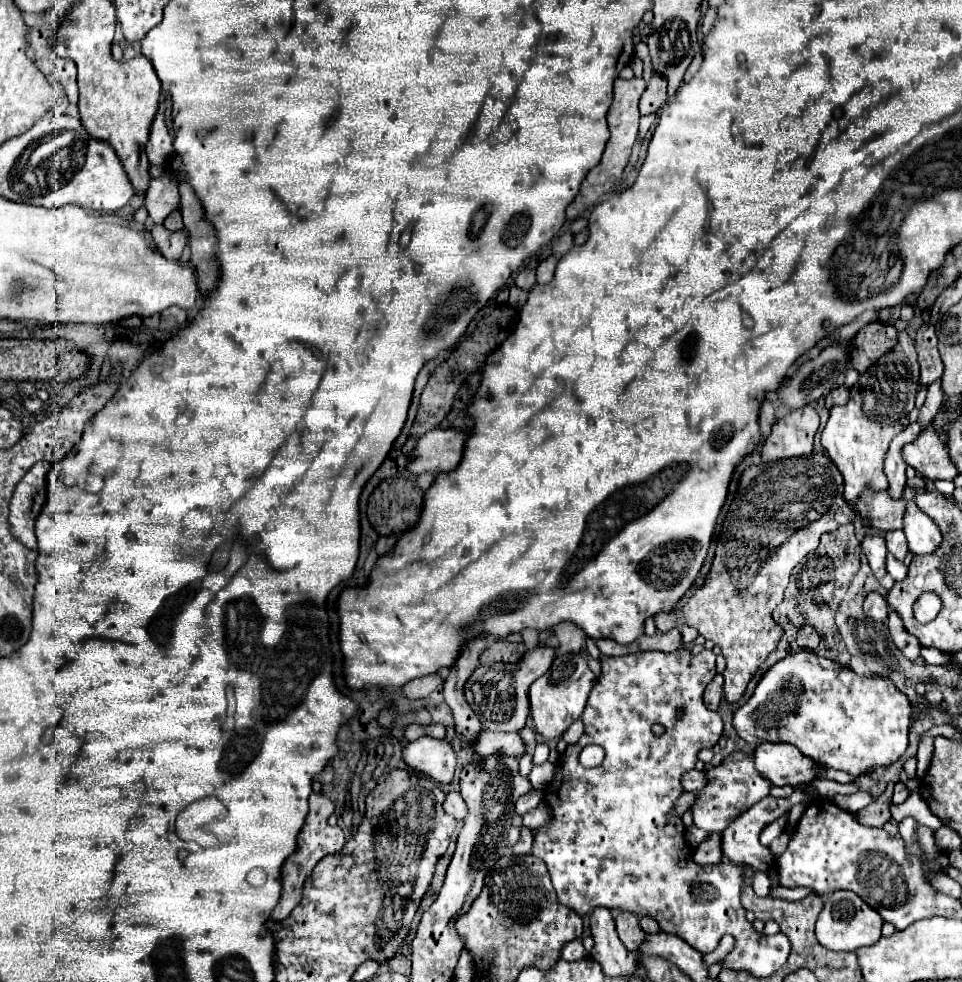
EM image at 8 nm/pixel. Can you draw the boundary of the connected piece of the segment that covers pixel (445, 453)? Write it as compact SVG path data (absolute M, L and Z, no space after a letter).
M432 429L422 435L416 443L416 449L410 455L408 469L414 475L424 471L430 473L448 473L454 471L462 459L464 445L470 437L470 431L456 429Z

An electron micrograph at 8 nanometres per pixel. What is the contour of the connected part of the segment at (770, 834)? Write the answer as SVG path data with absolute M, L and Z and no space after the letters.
M788 813L782 815L780 819L776 819L774 823L770 823L770 825L762 831L760 837L762 837L762 843L764 843L764 845L770 845L776 837L780 837L780 835L784 833L784 819L788 819Z

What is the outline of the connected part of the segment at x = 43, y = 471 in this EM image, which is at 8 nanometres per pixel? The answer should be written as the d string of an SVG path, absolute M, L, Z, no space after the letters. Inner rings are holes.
M43 461L34 465L18 483L10 503L10 529L26 547L36 549L34 521L48 497L48 475L53 464Z

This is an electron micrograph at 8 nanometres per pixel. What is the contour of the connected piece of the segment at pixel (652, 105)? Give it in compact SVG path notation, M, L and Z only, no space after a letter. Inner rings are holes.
M654 73L652 79L648 81L648 87L640 99L640 113L648 115L658 111L664 103L666 103L666 87L668 87L668 79L660 73Z

